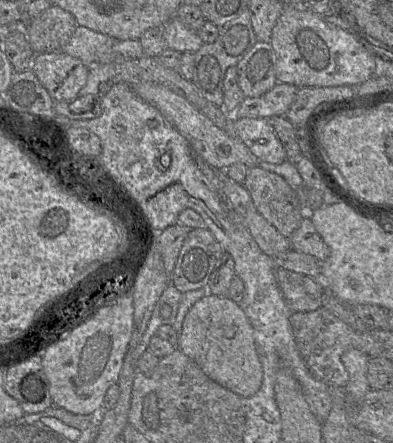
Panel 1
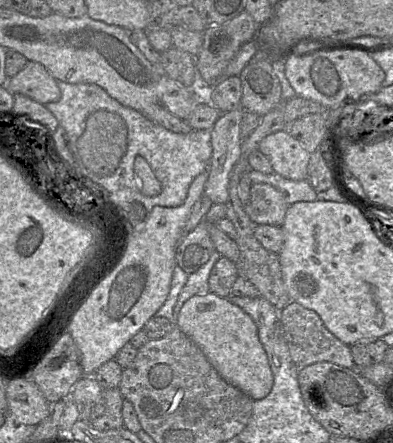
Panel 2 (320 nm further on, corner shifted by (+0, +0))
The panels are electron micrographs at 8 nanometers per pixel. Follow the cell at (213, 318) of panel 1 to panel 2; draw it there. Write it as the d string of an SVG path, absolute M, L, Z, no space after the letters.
M209 291L189 298L182 306L177 326L202 351L218 374L253 400L266 397L273 386L273 374L267 354L259 340L252 317L232 303Z

